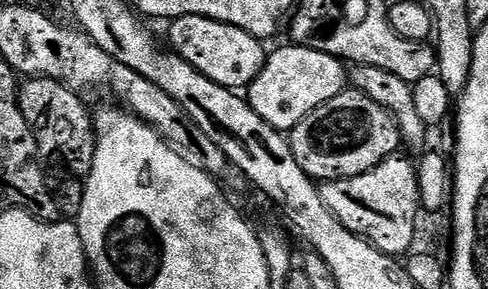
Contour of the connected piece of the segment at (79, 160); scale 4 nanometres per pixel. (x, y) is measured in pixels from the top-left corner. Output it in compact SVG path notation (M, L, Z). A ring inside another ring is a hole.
M29 77L18 86L18 97L22 116L36 137L41 163L52 166L65 166L77 179L87 179L94 164L96 151L96 123L93 115L88 114L84 102L77 91L63 86L53 78Z

